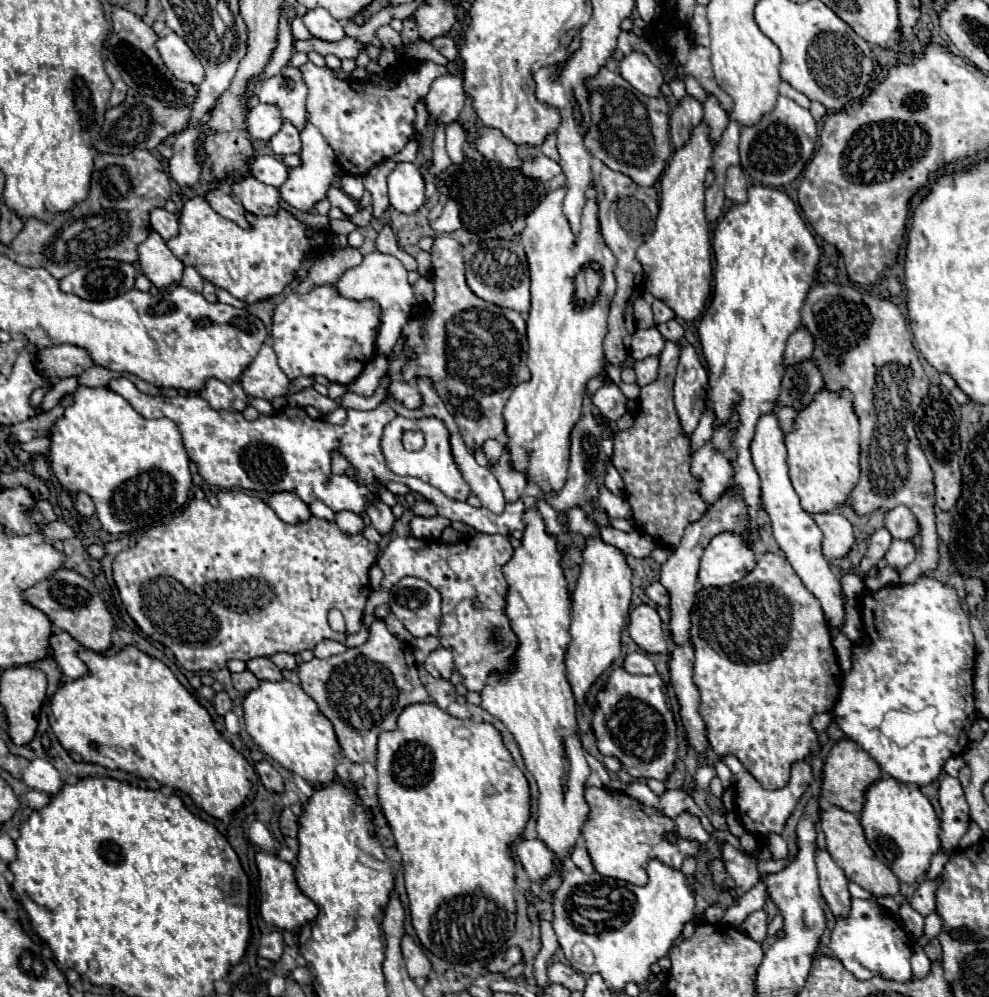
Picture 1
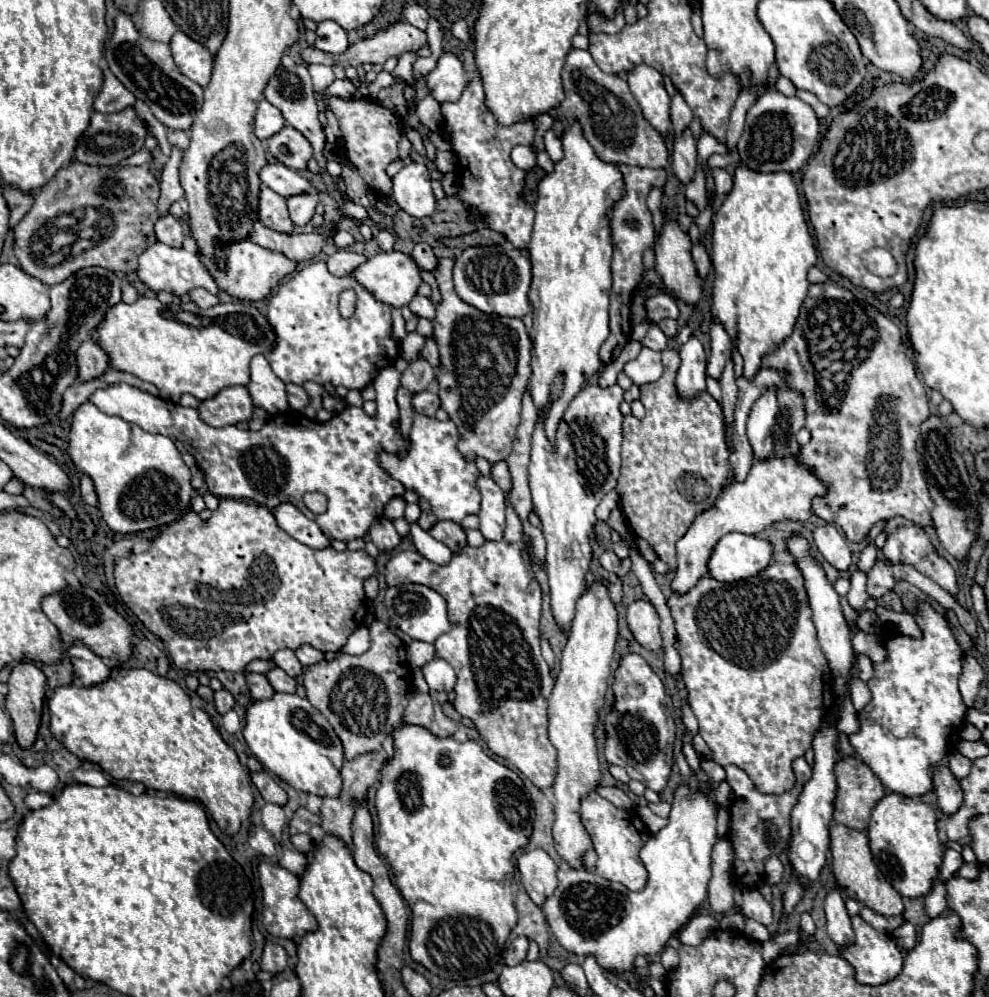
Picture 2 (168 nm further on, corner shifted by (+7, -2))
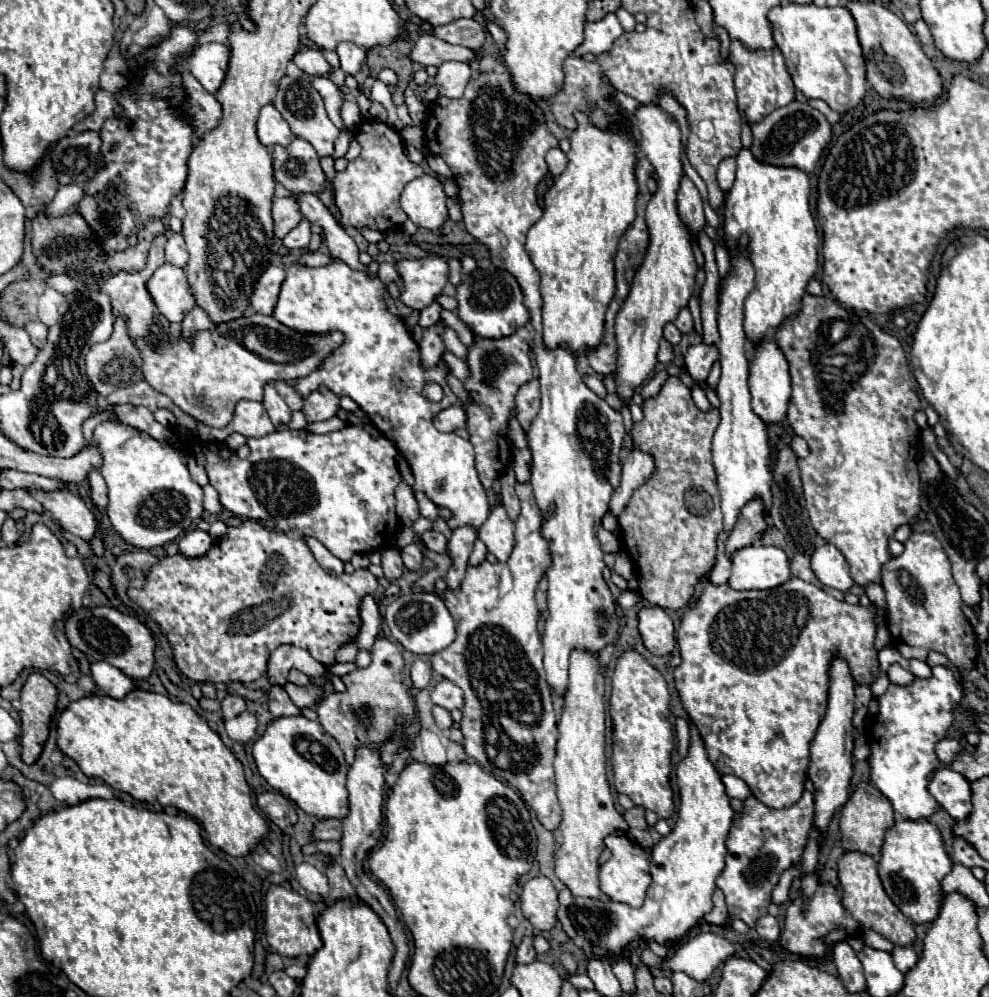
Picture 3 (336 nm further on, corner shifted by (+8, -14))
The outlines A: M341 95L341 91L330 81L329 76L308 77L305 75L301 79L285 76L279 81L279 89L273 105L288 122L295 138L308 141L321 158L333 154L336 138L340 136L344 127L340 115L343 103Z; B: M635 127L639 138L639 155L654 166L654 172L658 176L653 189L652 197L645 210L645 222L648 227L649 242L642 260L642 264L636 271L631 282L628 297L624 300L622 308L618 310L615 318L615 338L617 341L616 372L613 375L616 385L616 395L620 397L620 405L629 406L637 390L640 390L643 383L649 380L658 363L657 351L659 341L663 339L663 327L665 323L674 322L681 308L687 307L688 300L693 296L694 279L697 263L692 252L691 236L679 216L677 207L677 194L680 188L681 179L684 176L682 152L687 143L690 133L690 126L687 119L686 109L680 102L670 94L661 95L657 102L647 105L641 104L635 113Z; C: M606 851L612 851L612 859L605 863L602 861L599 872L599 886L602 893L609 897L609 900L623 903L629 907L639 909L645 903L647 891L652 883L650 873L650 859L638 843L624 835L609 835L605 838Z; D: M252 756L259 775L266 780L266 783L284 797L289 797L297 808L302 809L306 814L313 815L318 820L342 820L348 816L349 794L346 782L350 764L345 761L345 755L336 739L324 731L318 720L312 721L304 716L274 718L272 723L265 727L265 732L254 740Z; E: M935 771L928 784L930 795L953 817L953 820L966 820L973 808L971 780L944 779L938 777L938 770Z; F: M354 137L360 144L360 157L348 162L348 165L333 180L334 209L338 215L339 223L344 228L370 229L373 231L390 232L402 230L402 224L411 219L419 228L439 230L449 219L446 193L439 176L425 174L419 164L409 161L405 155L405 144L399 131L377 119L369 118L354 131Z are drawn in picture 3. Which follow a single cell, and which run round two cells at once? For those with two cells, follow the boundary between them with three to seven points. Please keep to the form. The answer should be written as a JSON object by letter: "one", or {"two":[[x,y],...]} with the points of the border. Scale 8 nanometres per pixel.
{"A":{"two":[[310,77],[310,84],[322,98],[327,116],[340,130]]},"B":{"two":[[657,101],[674,119],[680,132],[680,139],[684,144]]},"C":"one","D":"one","E":"one","F":{"two":[[424,174],[412,178],[400,193],[400,206],[408,218]]}}

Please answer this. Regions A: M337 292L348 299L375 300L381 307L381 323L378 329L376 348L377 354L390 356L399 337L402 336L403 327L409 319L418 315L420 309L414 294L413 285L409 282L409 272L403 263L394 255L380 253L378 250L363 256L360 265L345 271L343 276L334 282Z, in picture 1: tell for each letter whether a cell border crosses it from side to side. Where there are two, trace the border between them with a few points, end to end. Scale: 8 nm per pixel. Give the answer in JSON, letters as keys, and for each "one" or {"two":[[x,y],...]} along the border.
{"A":"one"}

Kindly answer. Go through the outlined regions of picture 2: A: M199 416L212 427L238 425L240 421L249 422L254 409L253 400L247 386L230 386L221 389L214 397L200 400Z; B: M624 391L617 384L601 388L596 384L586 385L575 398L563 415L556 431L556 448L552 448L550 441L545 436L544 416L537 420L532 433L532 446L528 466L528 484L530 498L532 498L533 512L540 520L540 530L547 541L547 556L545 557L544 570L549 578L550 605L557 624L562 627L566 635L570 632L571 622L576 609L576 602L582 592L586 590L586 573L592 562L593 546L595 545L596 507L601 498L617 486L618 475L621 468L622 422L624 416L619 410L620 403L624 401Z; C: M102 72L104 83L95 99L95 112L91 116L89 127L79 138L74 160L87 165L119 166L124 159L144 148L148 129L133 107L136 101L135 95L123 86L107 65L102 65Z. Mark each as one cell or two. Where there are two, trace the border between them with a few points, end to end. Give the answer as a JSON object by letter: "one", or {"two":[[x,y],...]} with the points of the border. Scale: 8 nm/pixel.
{"A":"one","B":"one","C":{"two":[[132,106],[125,106],[113,112],[95,111]]}}

